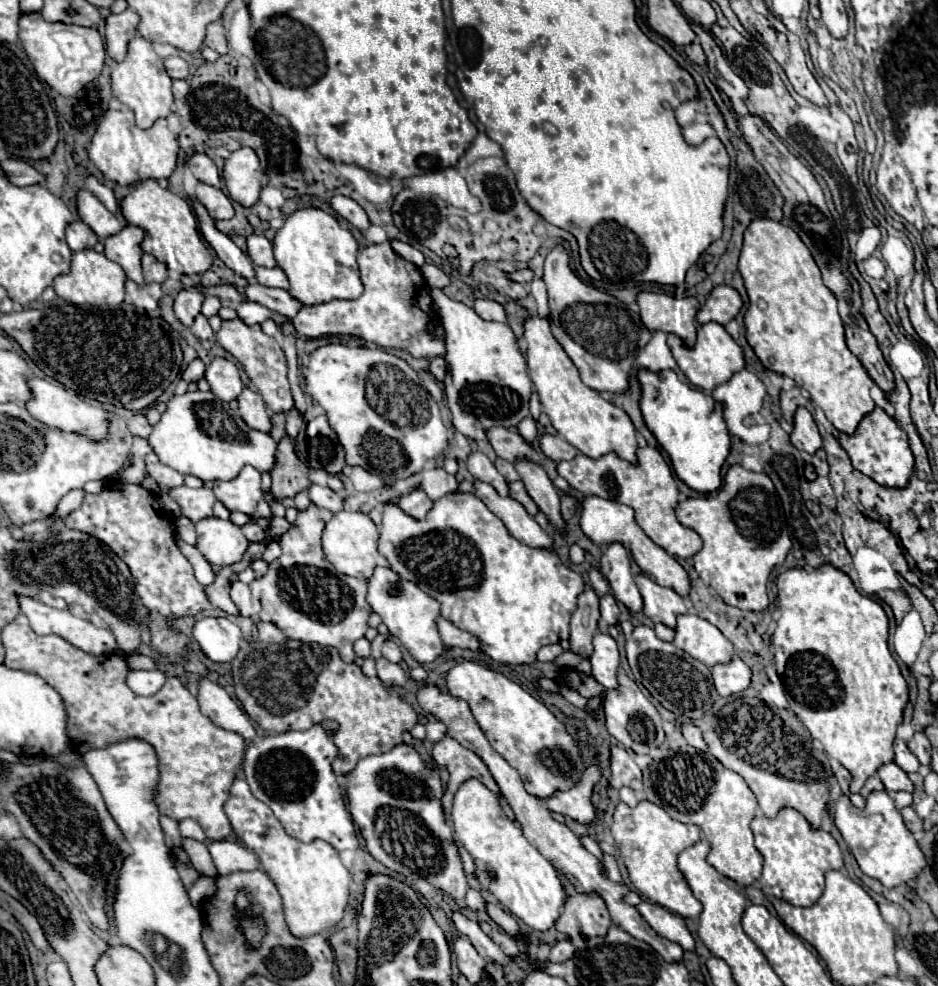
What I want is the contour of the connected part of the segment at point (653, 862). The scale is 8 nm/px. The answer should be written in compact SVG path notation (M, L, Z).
M641 800L635 808L619 802L613 814L611 834L635 888L643 892L647 900L669 908L683 918L699 918L703 906L693 896L687 880L677 868L679 852L701 840L701 830L695 824L683 824L673 820L667 812L663 812L663 808L651 804L649 800Z

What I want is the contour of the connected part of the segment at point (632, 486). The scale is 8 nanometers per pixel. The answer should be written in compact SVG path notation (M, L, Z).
M653 446L637 448L637 464L631 464L627 460L619 460L615 452L609 452L601 458L589 458L585 454L577 454L573 460L561 460L557 464L559 476L563 476L571 488L585 496L601 496L607 500L615 500L621 504L627 504L635 510L637 524L643 528L643 532L661 548L665 548L675 558L689 558L695 552L701 550L703 540L701 536L683 526L675 516L675 506L679 500L677 482L671 474L669 464L661 456L661 452Z

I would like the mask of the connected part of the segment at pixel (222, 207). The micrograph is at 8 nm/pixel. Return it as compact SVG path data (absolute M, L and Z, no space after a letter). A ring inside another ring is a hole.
M199 182L195 194L197 194L197 198L203 202L203 206L209 210L211 218L215 218L215 220L233 218L233 214L235 214L233 202L231 202L231 198L229 198L223 190Z

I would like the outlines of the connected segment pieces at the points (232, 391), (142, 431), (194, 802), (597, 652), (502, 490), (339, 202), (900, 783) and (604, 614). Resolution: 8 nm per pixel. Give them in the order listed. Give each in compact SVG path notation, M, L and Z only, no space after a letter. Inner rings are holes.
M213 358L205 370L205 378L211 386L211 392L219 396L219 400L231 402L243 390L243 382L239 378L237 366L227 358Z
M135 414L131 420L129 420L129 432L133 436L141 436L141 438L149 438L151 434L151 424L147 422L147 418L143 414Z
M9 622L3 628L5 664L39 674L53 686L67 706L67 734L77 754L107 744L141 738L147 740L159 756L159 792L155 796L161 812L177 822L193 818L209 840L223 840L231 824L223 812L237 768L243 762L245 740L229 730L217 728L201 714L199 700L177 680L167 678L163 688L153 696L139 696L125 684L129 670L125 654L91 656L61 636L39 636L31 626Z
M597 632L593 638L593 654L591 654L591 674L599 684L607 690L617 688L617 668L619 668L619 650L617 642L607 632Z
M479 450L477 452L471 452L469 458L467 458L467 468L469 468L469 472L475 478L479 478L483 482L489 482L501 496L507 496L509 494L509 486L507 486L505 478L497 472L495 464L483 452L479 452Z
M337 194L337 196L331 198L329 204L331 204L331 208L333 208L337 214L341 214L343 218L347 218L355 228L359 228L359 230L367 228L369 218L367 218L365 210L363 210L355 200L351 200L349 196L341 196L341 194Z
M895 762L881 766L879 768L879 778L883 780L887 790L893 790L893 792L897 792L897 790L913 792L913 782L909 780L907 772L903 772L903 768L899 768Z
M605 594L601 598L601 620L599 620L599 630L605 630L611 624L617 624L619 618L619 606L613 594Z

